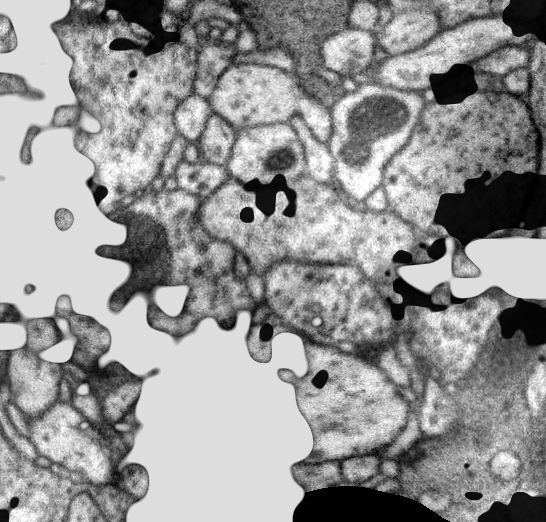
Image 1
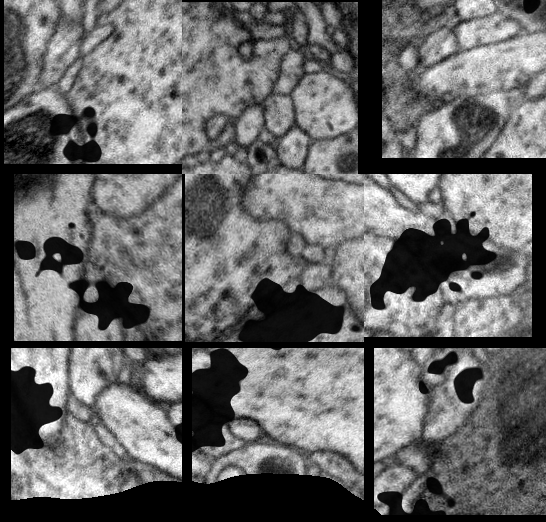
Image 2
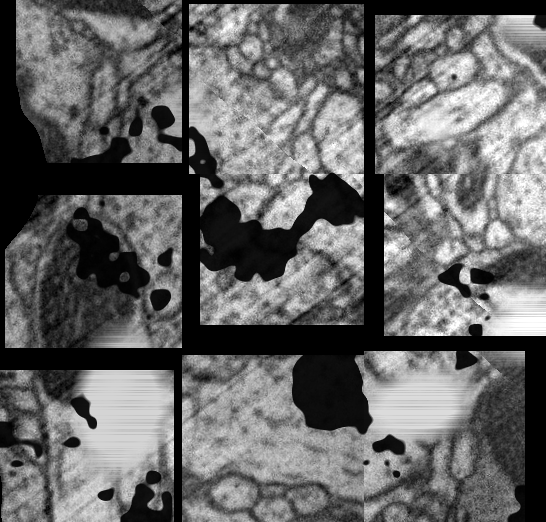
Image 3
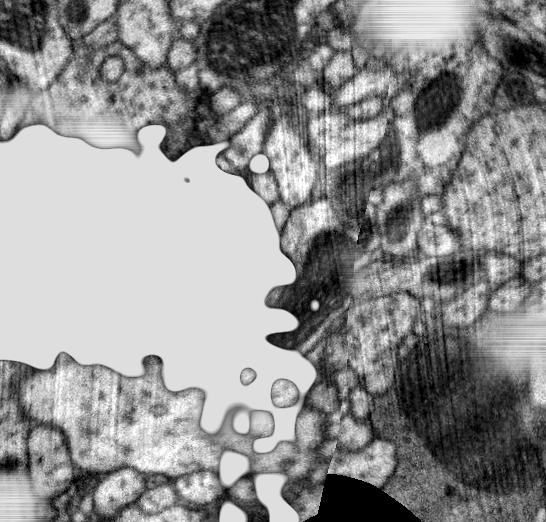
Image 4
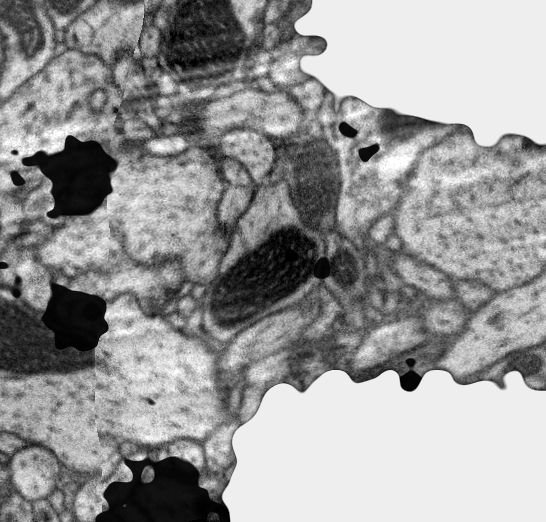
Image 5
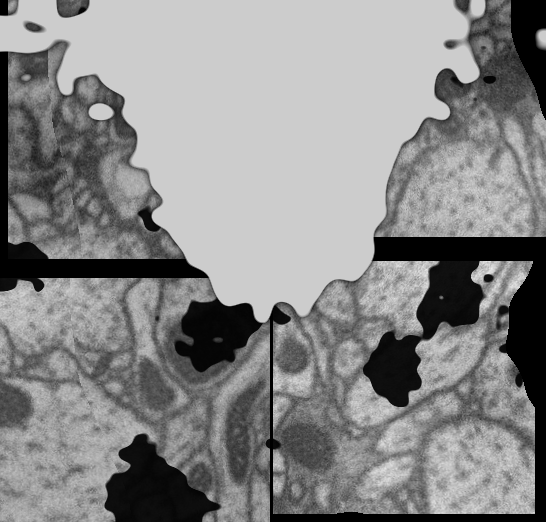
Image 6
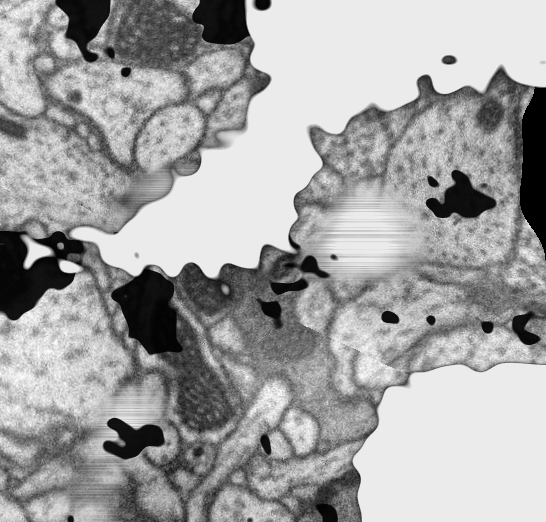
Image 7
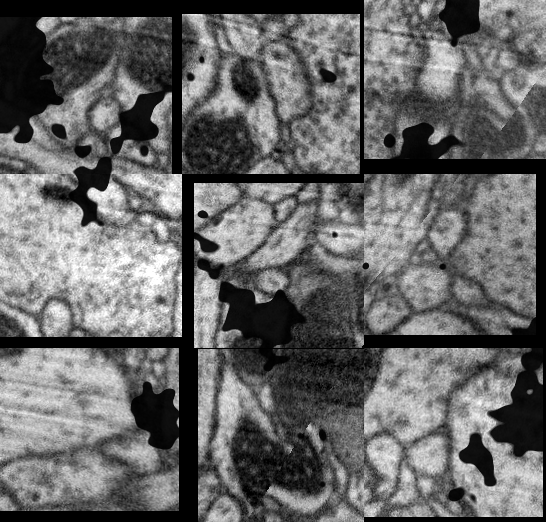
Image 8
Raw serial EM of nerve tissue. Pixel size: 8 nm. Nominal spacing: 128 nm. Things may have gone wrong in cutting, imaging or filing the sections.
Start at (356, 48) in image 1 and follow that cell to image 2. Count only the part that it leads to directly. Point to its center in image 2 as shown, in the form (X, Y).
(439, 45)

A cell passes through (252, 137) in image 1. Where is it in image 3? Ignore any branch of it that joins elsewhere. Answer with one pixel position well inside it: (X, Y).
(392, 183)

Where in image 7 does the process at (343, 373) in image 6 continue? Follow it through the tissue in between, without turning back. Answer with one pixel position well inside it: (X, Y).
(348, 281)

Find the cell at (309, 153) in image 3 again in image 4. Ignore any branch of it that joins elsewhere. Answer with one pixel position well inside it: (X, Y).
(264, 187)

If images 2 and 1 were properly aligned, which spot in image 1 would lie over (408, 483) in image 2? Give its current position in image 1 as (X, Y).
(363, 477)

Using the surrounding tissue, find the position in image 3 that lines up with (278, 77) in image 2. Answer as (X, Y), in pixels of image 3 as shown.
(304, 105)

